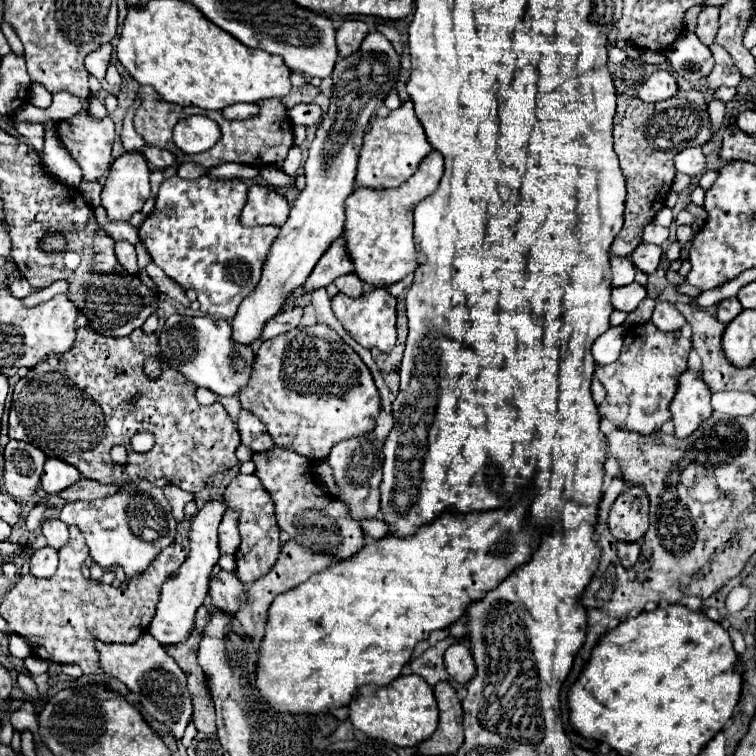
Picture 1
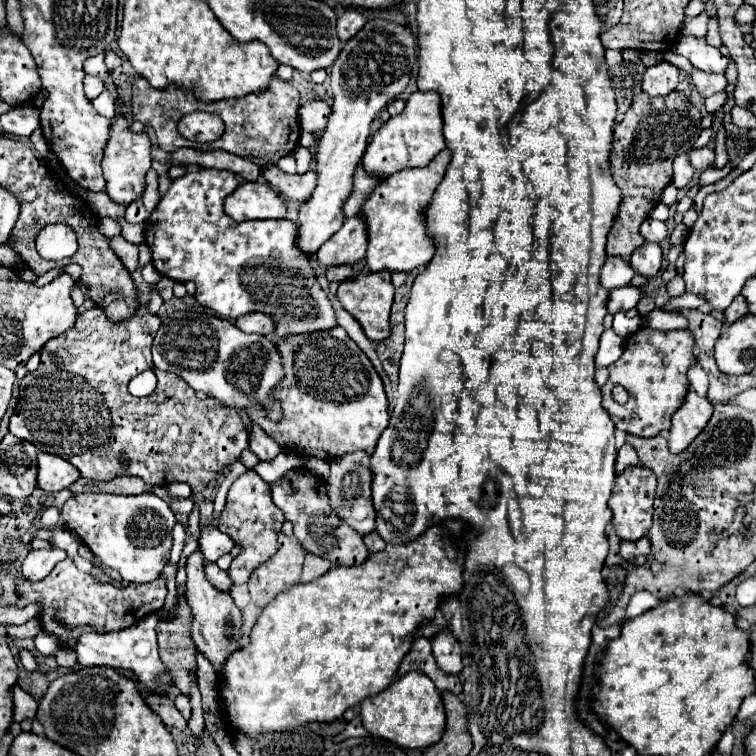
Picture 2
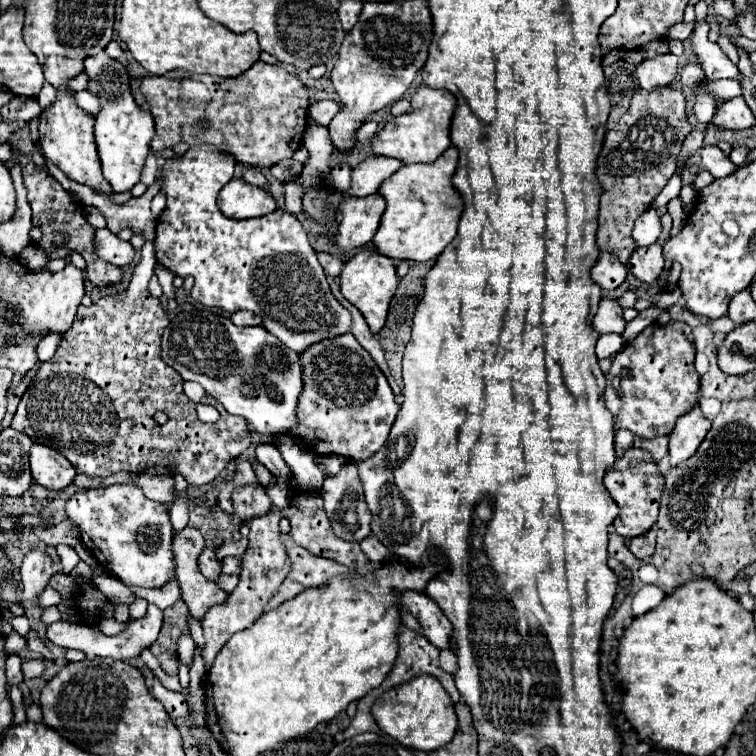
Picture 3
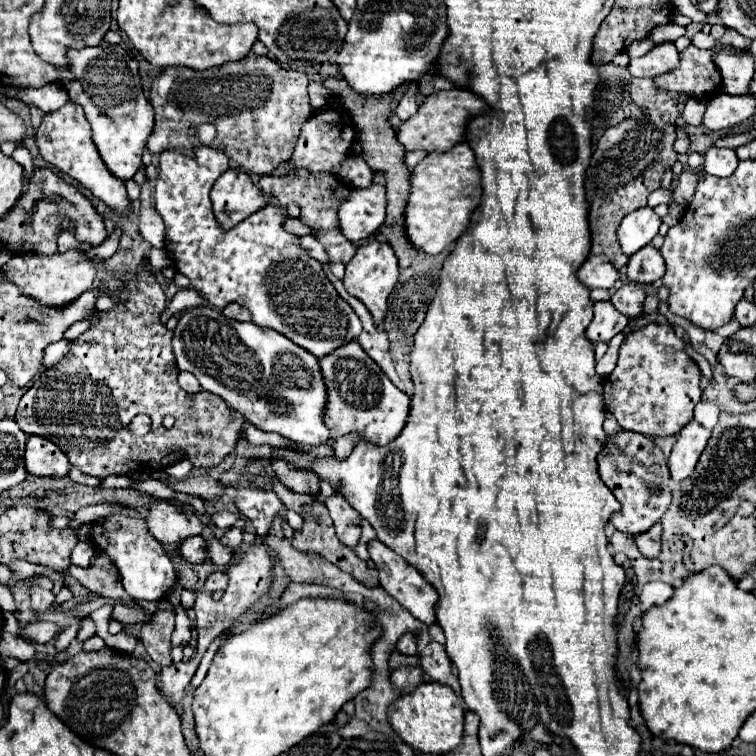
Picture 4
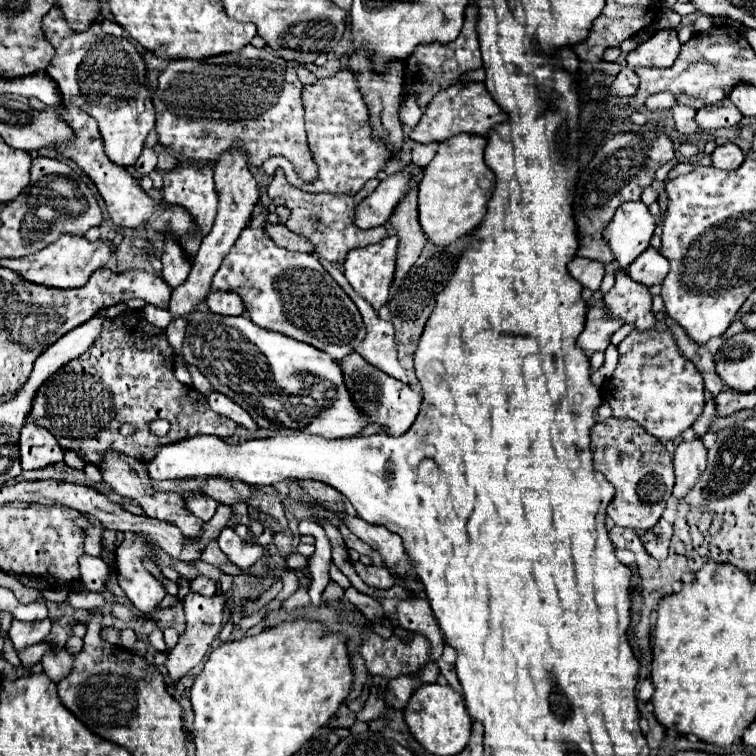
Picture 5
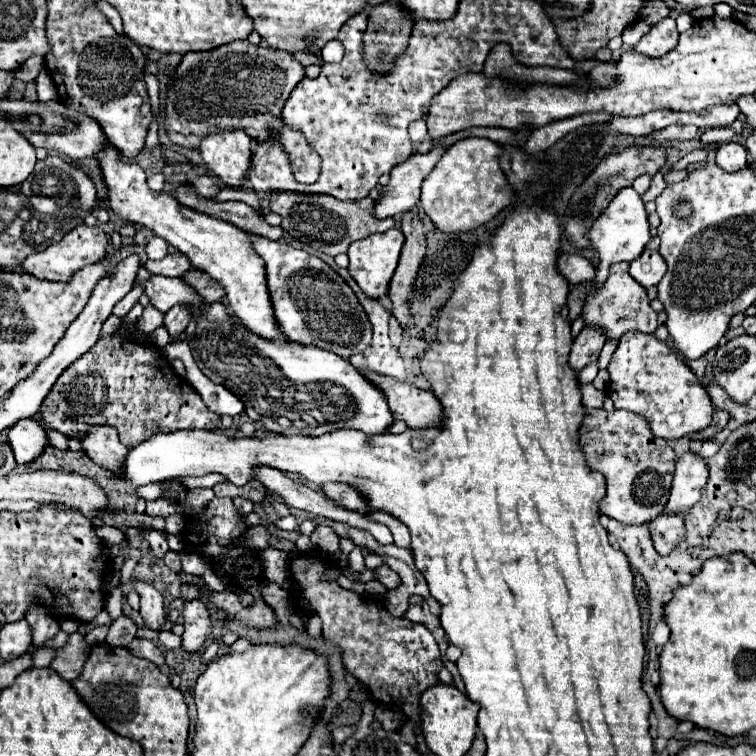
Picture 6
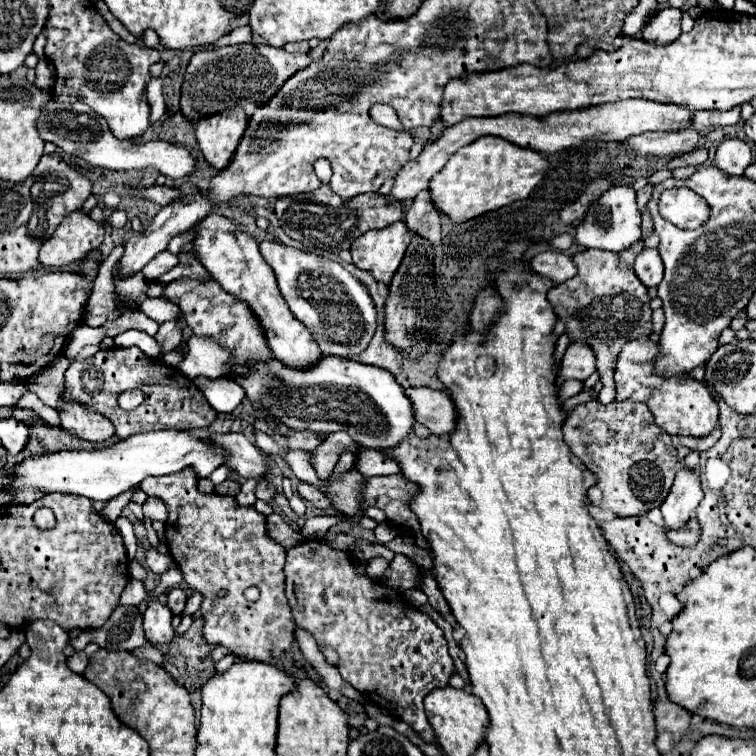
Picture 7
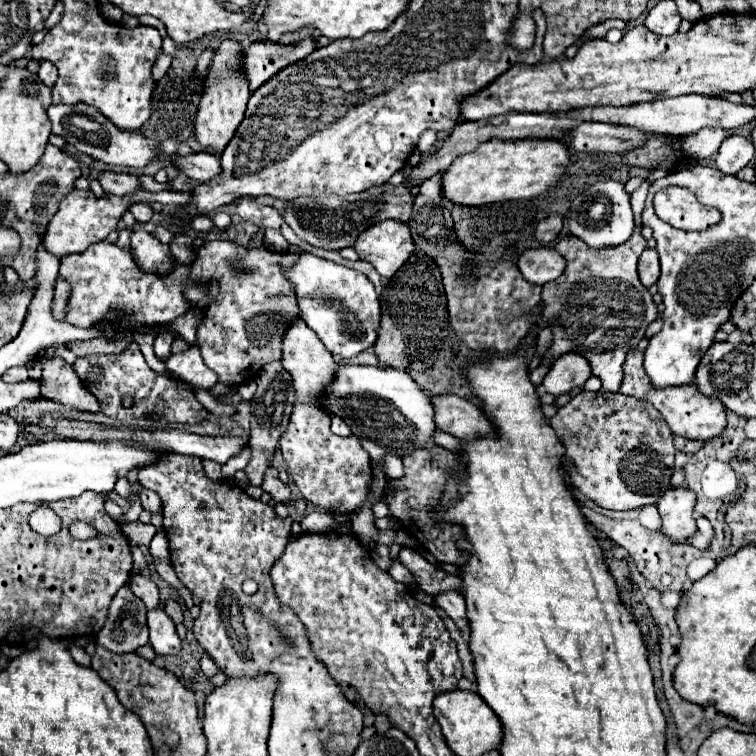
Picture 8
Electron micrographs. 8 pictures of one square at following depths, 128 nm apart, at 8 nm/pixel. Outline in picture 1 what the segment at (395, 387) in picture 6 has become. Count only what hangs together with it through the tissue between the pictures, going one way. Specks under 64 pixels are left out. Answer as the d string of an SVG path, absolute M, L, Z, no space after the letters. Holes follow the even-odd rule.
M316 324L310 328L298 326L276 338L264 340L256 350L250 380L238 396L242 408L254 412L266 424L268 434L272 436L276 446L292 448L294 452L308 456L312 462L324 460L336 442L370 432L374 428L374 418L380 412L380 396L368 368L356 356L356 352L348 344L344 344L344 340L326 324Z

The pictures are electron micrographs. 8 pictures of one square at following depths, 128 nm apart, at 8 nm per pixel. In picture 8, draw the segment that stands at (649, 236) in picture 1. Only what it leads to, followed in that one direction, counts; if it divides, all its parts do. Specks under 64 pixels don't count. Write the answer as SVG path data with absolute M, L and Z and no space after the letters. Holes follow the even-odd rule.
M604 180L592 184L584 194L580 194L568 212L570 234L586 242L590 248L614 248L620 246L632 236L634 214L630 206L630 194L624 190L624 184L616 180Z

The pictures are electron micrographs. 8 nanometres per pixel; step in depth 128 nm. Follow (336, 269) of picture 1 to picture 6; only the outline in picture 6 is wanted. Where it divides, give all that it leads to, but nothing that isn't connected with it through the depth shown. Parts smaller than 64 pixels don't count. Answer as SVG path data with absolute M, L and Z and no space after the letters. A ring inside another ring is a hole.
M436 144L432 152L412 154L406 162L392 168L390 182L382 188L372 214L376 218L388 218L388 216L402 214L408 208L414 208L420 200L422 180L432 172L444 150L446 146Z

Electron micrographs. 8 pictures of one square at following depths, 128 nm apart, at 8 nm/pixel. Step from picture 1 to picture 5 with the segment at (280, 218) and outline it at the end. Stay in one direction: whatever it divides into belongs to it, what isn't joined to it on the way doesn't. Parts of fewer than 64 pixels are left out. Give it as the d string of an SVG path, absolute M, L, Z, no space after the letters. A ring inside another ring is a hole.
M232 148L232 152L224 152L216 166L214 166L214 184L216 184L216 194L218 194L218 214L212 226L212 232L202 240L202 246L198 250L198 256L192 264L190 276L188 280L174 288L172 298L170 298L170 314L174 318L186 316L190 312L196 310L196 306L206 298L206 294L210 292L210 282L212 276L216 274L216 270L220 268L222 258L228 254L228 250L234 246L238 234L242 232L242 228L250 222L252 210L260 200L260 188L248 168L248 156L244 156L244 152L240 152L238 148Z

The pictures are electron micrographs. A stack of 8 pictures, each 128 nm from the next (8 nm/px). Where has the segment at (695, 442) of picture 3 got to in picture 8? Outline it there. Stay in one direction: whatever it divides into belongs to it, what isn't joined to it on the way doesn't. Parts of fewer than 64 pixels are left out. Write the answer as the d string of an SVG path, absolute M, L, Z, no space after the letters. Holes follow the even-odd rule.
M684 486L668 488L668 492L664 492L664 498L660 498L658 502L658 510L662 516L660 530L676 542L684 542L686 538L694 536L696 532L694 504L696 494L690 488Z

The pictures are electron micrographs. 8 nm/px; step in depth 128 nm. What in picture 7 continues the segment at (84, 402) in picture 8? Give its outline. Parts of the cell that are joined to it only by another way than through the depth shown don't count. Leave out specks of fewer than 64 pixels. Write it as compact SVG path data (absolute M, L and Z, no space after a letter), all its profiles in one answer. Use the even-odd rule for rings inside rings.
M58 356L52 364L48 364L48 368L44 368L44 372L36 372L36 376L32 376L32 380L28 380L28 390L34 392L44 404L56 408L58 400L60 400L60 392L62 392L62 384L64 384L64 372L70 366L70 360L64 356ZM64 400L62 404L64 404L64 410L60 410L62 428L68 434L94 444L102 444L112 436L116 436L116 430L110 424L110 420L100 416L98 412L92 412L90 408L80 408L78 404L68 404L68 400Z

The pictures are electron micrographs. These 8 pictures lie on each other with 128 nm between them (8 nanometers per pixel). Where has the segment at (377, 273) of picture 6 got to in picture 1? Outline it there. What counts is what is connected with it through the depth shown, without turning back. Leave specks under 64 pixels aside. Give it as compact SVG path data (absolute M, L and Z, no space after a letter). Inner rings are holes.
M374 288L368 294L352 300L344 294L336 294L332 298L332 312L344 326L344 330L364 348L390 352L396 344L396 298L388 294L386 288Z

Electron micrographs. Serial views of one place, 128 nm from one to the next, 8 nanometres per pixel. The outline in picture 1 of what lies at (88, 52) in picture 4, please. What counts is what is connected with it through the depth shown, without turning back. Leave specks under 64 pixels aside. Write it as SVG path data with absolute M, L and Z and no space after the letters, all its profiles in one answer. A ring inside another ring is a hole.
M102 44L98 50L90 52L86 56L86 70L96 76L98 80L102 80L106 76L106 68L108 68L108 62L110 62L110 54L112 54L112 44ZM126 152L114 160L102 188L102 206L106 208L108 220L130 220L132 214L142 210L150 196L148 176L148 162L138 152Z

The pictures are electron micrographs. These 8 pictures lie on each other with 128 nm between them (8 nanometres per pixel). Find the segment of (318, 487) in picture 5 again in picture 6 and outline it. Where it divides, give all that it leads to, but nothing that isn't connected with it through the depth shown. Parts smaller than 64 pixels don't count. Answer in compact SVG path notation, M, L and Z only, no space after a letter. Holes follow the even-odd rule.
M326 482L320 486L324 496L334 500L336 504L342 504L348 510L356 510L360 514L368 514L368 504L364 502L364 498L356 492L356 488L348 486L348 484L340 484L340 482Z

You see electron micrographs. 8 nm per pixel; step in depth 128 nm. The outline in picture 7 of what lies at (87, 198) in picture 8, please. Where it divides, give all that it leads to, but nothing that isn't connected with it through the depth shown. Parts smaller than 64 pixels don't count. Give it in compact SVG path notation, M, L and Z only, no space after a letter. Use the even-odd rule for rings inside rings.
M76 210L64 218L64 224L56 228L52 240L46 240L40 248L40 266L62 268L86 258L104 240L106 228Z

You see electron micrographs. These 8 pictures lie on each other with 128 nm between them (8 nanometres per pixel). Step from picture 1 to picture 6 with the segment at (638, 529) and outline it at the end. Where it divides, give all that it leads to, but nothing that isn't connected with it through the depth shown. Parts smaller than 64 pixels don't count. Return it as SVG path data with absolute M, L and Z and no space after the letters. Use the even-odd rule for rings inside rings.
M590 410L580 428L580 444L588 466L606 478L606 496L600 512L622 524L648 524L662 514L674 476L676 454L666 440L652 436L642 416L626 410Z

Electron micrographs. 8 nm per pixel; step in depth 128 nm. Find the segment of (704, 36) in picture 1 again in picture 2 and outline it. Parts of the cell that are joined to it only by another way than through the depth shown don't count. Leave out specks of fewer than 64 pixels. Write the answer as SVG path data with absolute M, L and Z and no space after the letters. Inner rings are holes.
M700 14L696 18L686 18L682 32L688 32L688 34L692 34L696 38L704 38L706 32L708 32L708 20L710 20L708 14Z

